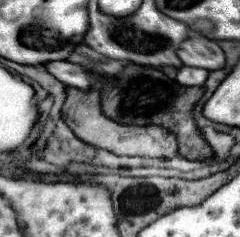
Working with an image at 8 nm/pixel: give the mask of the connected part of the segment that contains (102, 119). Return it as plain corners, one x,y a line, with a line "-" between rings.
92,87
90,91
80,89
68,89
68,99
62,107
64,121
70,125
70,129
84,139
86,143
92,143
96,147
104,147
106,151
112,151
114,155
128,155
128,157
156,157
156,159
172,159
178,155
178,139
172,131
158,127
158,125
122,125
112,119
108,119
100,109
100,89

